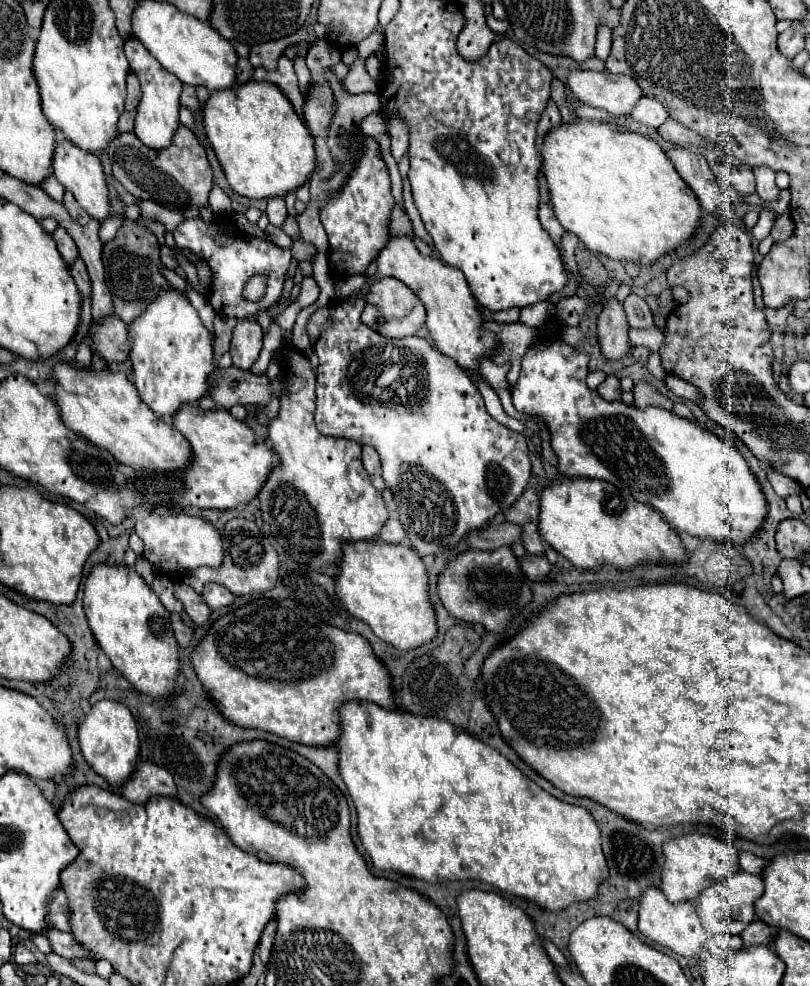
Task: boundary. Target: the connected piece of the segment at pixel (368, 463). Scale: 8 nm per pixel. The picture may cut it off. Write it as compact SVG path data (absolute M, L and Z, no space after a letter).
M362 446L362 464L372 480L372 484L382 492L386 488L384 480L382 480L382 474L380 474L380 458L378 458L378 452L372 448L372 446Z

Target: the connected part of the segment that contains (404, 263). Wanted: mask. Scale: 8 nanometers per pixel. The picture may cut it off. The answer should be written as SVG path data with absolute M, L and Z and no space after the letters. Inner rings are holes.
M394 236L388 246L378 254L376 258L378 262L378 272L376 272L376 280L382 278L396 278L400 282L404 282L424 304L426 308L426 328L430 330L430 336L436 342L436 348L444 354L450 356L452 360L458 362L458 366L466 368L466 370L478 370L478 358L484 358L492 348L494 348L494 336L490 332L482 332L482 316L478 312L478 304L472 298L472 292L464 280L464 274L448 264L444 264L438 256L430 254L430 256L422 256L416 246L412 244L412 240L408 236Z

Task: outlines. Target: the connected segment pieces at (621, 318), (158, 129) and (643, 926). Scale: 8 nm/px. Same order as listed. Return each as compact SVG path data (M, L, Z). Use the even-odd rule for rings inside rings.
M608 298L598 316L598 342L606 358L622 358L630 350L628 320L618 298Z
M128 38L124 44L124 52L126 58L130 62L130 72L138 78L140 88L142 88L142 98L140 104L136 108L136 120L134 120L134 132L136 136L146 144L152 146L156 150L168 146L178 122L178 108L180 108L180 92L182 92L182 82L170 74L168 70L164 70L160 66L160 62L156 62L156 58L152 58L148 54L148 50L136 40L136 38Z
M650 886L640 896L640 910L638 910L638 930L648 936L650 940L658 942L660 946L666 946L686 958L696 958L704 950L706 932L700 926L700 918L696 914L694 904L690 902L678 902L672 904L664 898L662 890L656 886Z

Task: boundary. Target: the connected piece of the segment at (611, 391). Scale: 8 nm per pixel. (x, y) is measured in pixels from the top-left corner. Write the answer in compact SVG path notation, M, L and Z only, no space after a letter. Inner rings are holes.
M608 376L608 378L598 386L596 392L598 392L602 398L606 398L608 402L620 400L620 394L622 394L622 390L620 390L620 380L618 380L616 376Z

